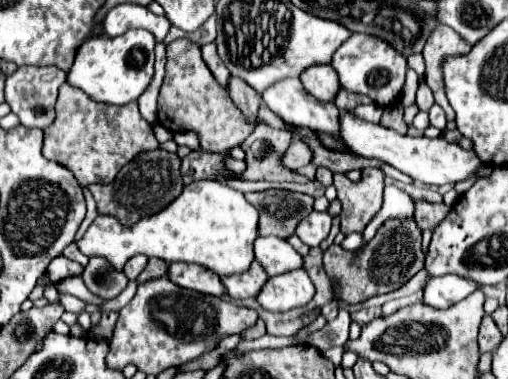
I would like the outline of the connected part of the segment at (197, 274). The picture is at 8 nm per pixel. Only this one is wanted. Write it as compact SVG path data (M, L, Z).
M173 262L169 264L167 278L173 284L179 284L181 288L189 288L201 294L211 294L211 296L223 296L225 288L221 284L221 278L213 274L211 270L197 266L197 264L187 264L187 262Z

